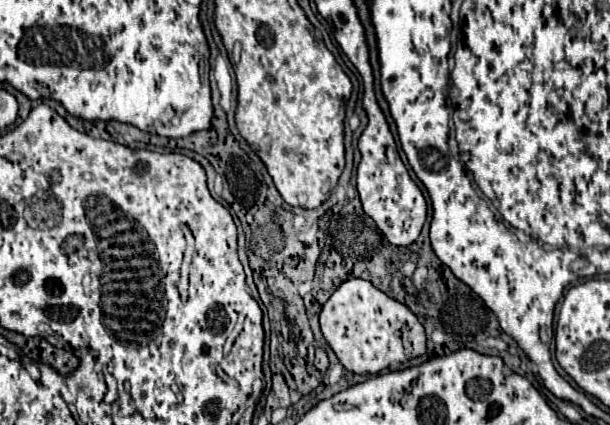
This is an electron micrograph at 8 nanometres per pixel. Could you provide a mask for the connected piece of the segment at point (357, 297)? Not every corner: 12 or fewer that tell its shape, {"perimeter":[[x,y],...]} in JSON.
{"perimeter":[[364,279],[324,303],[340,363],[378,375],[426,353],[416,315]]}

